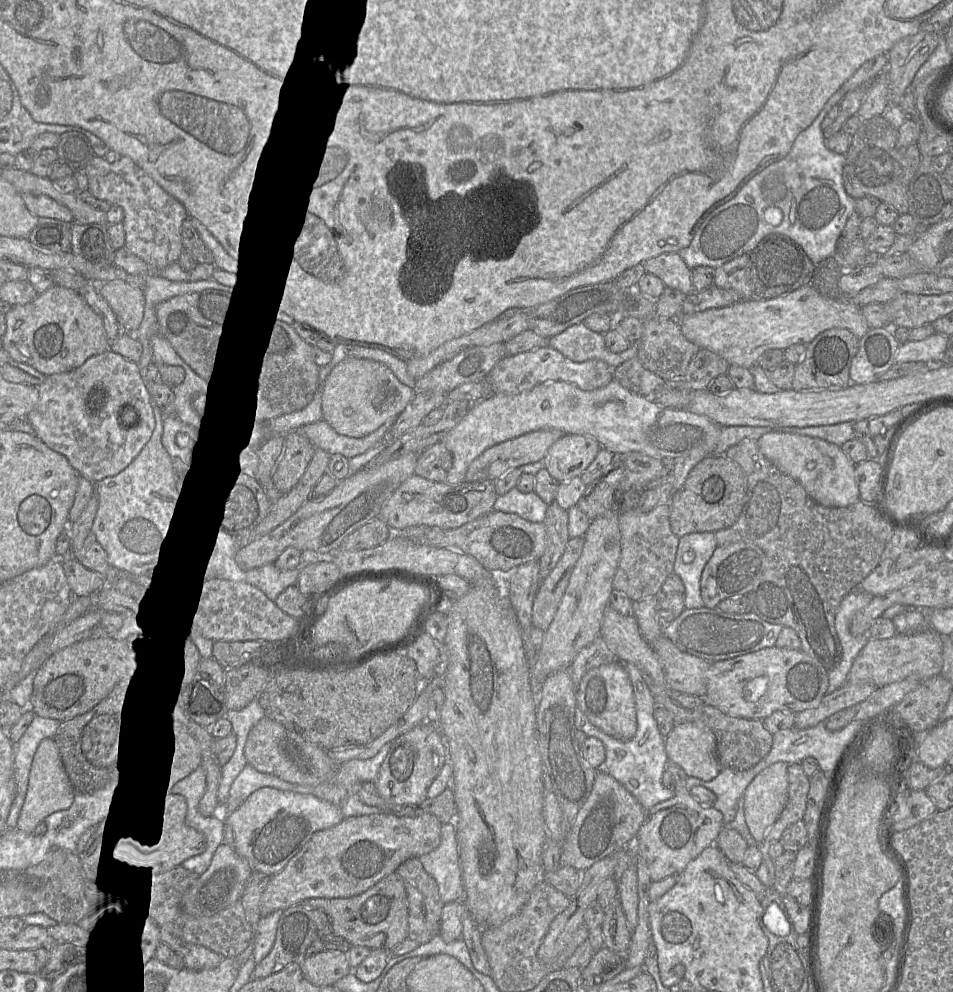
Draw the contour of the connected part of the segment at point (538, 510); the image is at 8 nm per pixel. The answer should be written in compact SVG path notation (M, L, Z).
M517 487L498 496L493 504L493 511L517 514L521 518L543 523L548 505L534 492L522 493Z

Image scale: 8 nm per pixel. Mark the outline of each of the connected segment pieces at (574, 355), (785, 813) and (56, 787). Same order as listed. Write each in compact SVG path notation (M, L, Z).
M583 323L573 325L549 339L548 346L561 352L574 362L597 359L606 362L614 370L627 360L637 357L637 343L621 353L610 352L604 335L587 328Z
M801 763L788 764L788 798L787 803L773 826L766 832L765 845L780 841L784 830L802 820L806 811L810 778L802 769Z
M52 738L43 739L34 754L26 797L17 821L17 829L32 834L35 827L50 814L68 809L74 799L69 779L63 769L58 748Z

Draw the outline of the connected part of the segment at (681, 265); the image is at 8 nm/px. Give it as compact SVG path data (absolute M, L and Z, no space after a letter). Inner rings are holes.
M662 253L641 265L646 273L660 278L665 287L679 290L686 296L694 292L691 269L679 253Z

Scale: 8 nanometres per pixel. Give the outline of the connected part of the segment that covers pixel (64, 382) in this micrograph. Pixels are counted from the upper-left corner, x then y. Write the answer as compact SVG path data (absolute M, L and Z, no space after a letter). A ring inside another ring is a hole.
M110 348L71 371L46 376L38 389L39 401L26 417L35 434L49 448L64 455L80 477L93 483L124 470L150 440L155 428L154 403L137 362ZM124 405L136 410L136 425L120 423L119 410Z

